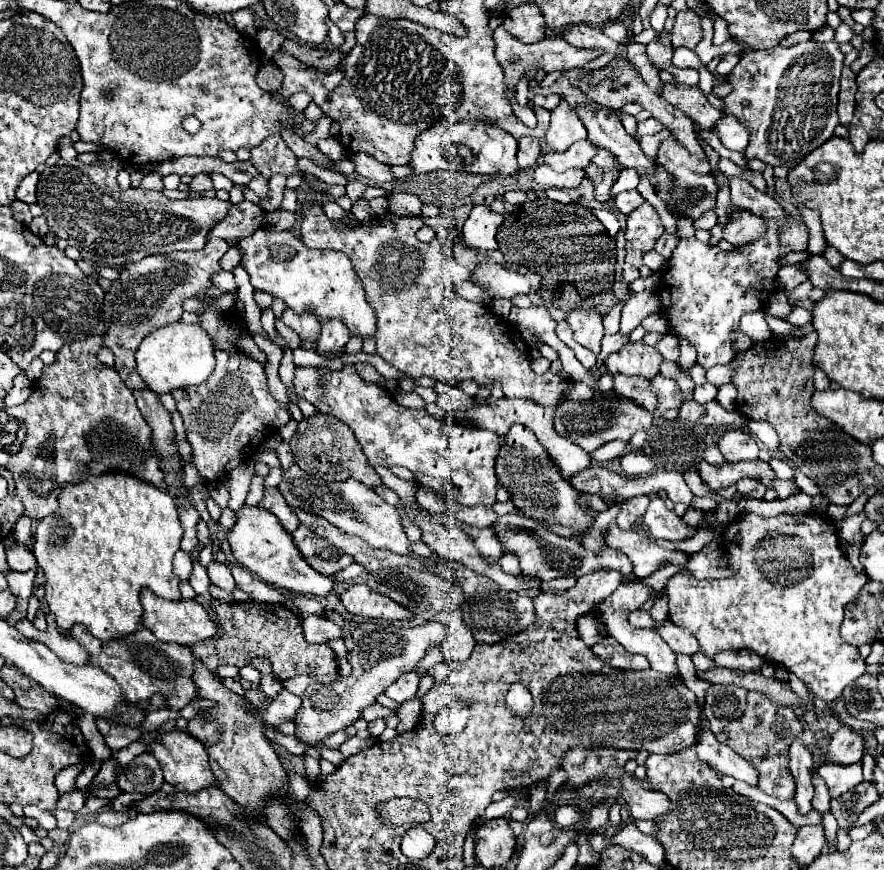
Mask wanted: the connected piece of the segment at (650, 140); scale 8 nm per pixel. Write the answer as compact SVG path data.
M663 129L661 132L655 135L643 136L639 140L639 144L643 152L651 159L657 158L657 151L660 143L670 136L670 131Z

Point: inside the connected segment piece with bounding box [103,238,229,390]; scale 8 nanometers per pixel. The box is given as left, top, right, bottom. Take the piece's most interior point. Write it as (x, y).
(149, 294)

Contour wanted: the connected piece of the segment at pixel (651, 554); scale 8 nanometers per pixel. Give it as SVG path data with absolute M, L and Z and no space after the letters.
M611 522L605 530L605 544L627 554L633 564L633 574L641 578L653 574L663 560L671 560L675 566L683 566L689 560L683 552L667 552L659 548L653 540L647 540L635 530L621 530L617 522Z

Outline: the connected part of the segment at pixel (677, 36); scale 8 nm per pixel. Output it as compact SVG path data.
M693 10L677 12L675 16L675 26L671 30L671 46L673 50L679 46L685 48L695 48L703 38L703 28L701 28L700 18L695 16Z

